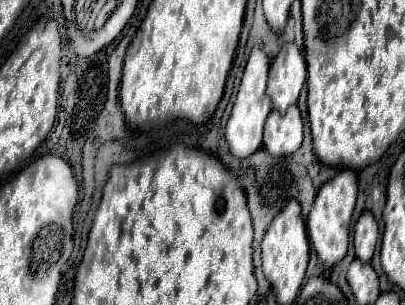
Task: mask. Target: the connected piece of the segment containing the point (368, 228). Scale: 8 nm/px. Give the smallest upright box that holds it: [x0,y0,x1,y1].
[354,210,380,262]

